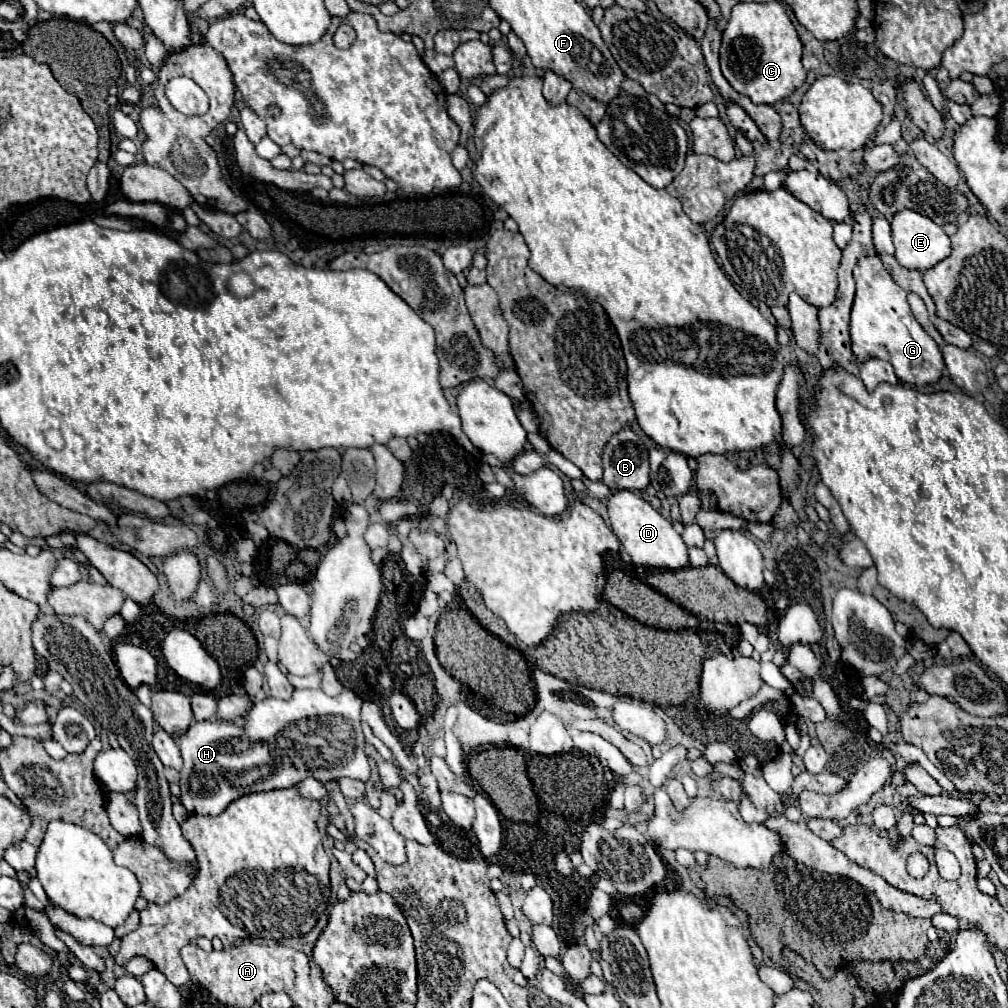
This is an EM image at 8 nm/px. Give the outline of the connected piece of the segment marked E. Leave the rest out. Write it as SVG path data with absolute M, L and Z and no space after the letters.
M904 209L892 217L892 241L896 247L894 257L906 269L926 271L950 255L950 237L944 233L944 229L932 219L926 219L910 209Z

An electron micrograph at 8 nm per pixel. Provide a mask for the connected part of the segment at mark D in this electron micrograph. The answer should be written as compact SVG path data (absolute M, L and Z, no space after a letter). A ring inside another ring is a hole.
M616 491L608 499L608 517L610 527L624 545L626 553L630 553L632 563L638 567L656 567L656 569L670 569L678 571L684 565L690 565L688 561L688 547L682 541L682 537L676 533L672 523L664 519L646 499L640 495L634 495L632 491Z

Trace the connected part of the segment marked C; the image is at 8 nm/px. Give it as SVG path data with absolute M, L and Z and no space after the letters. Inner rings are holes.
M782 1L772 3L736 3L728 21L728 27L722 33L722 47L720 47L720 65L722 73L728 83L740 93L750 97L752 103L766 103L774 105L776 101L788 99L796 87L800 87L806 79L806 71L802 67L802 43L798 33L788 17L786 5Z

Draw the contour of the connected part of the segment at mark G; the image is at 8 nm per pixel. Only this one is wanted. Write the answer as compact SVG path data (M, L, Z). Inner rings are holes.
M874 255L860 259L854 267L854 281L856 297L852 305L850 337L856 363L862 365L868 359L884 359L894 367L896 377L906 385L924 387L936 383L942 377L942 371L946 369L942 351L914 319L906 301L906 291L892 281L880 257Z

